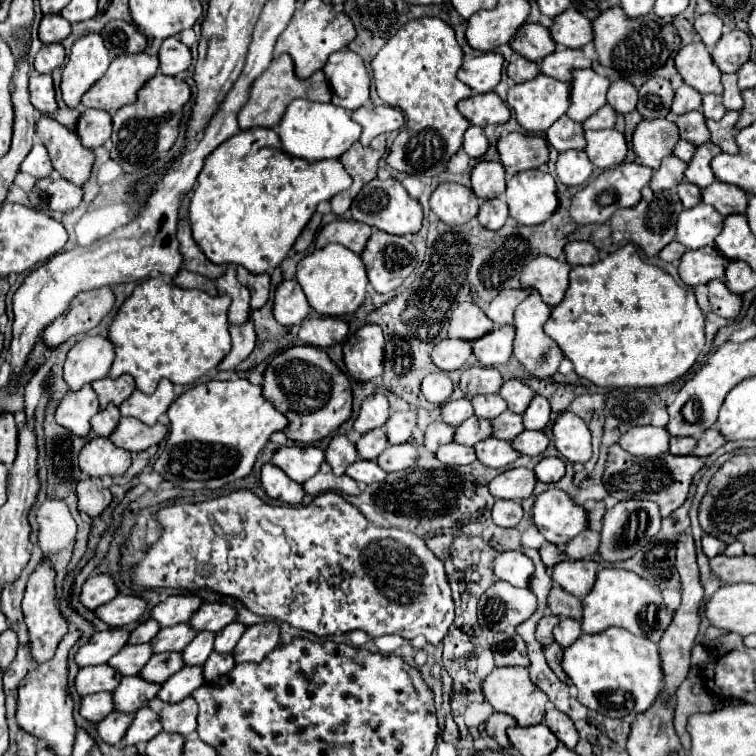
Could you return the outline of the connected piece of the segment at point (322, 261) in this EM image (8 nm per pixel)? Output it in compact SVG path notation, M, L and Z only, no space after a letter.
M328 244L302 258L298 264L296 280L302 286L308 304L322 316L344 316L356 312L364 304L368 286L362 258L358 254L352 254L342 244Z

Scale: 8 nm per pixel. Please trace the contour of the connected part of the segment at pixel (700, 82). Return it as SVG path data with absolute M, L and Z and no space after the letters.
M700 40L682 46L674 58L674 64L682 80L700 94L722 94L718 66Z

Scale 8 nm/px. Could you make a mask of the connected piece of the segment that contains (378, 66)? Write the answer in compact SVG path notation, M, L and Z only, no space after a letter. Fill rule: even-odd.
M440 18L410 20L372 58L370 68L378 96L386 104L400 108L406 116L406 124L386 156L386 162L394 170L424 176L446 172L450 156L462 146L462 136L470 126L456 108L458 100L472 96L472 88L456 78L460 66L462 48L454 38L452 26Z

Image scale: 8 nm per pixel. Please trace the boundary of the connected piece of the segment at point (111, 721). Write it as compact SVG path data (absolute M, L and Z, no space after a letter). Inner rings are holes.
M112 712L106 720L96 724L96 732L100 736L102 742L106 744L120 744L120 740L124 738L124 732L128 728L128 724L132 722L134 714L120 714L120 712Z

